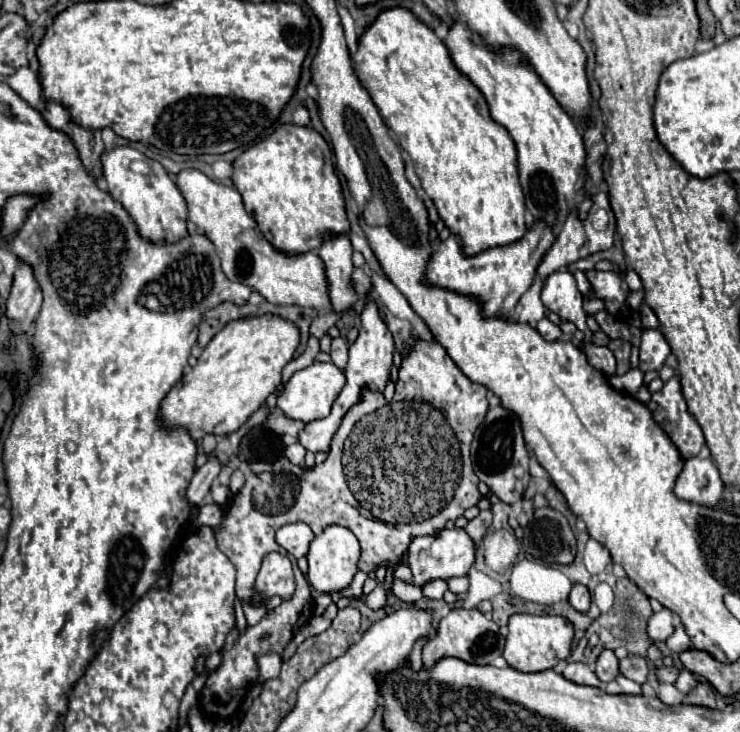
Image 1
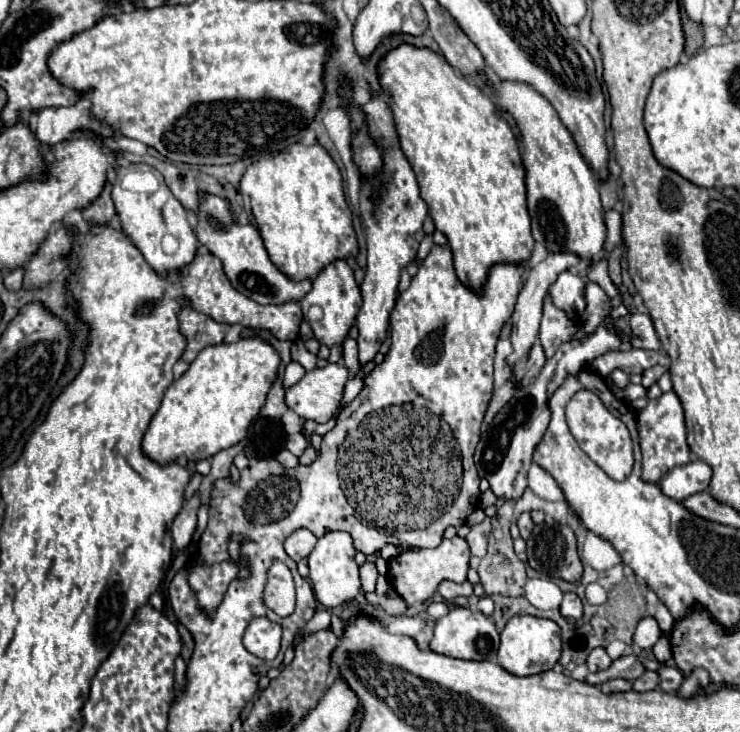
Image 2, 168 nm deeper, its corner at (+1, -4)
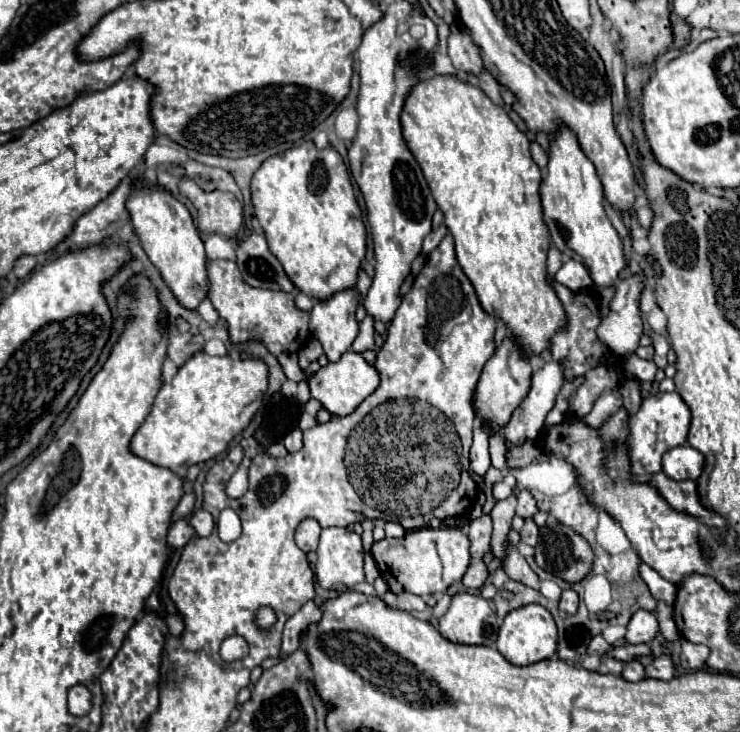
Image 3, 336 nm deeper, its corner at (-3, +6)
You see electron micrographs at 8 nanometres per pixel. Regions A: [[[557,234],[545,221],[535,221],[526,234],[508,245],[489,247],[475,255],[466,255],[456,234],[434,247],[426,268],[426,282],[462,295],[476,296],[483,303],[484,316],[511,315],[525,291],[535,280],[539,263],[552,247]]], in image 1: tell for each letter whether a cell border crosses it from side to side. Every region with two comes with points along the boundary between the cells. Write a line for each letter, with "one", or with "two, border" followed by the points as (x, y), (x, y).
A: one

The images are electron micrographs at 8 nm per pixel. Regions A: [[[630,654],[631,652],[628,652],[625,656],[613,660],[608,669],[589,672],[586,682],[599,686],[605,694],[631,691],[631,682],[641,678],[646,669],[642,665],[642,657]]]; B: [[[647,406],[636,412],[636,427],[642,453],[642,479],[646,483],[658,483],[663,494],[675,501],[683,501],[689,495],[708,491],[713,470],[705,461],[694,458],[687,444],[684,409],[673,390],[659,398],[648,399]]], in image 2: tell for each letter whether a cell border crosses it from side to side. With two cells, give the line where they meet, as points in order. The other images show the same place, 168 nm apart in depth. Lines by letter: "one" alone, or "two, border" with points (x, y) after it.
A: two, border (630, 682), (624, 678), (617, 677), (608, 678), (598, 685)
B: two, border (693, 457), (684, 464), (670, 469), (660, 479), (658, 484)

